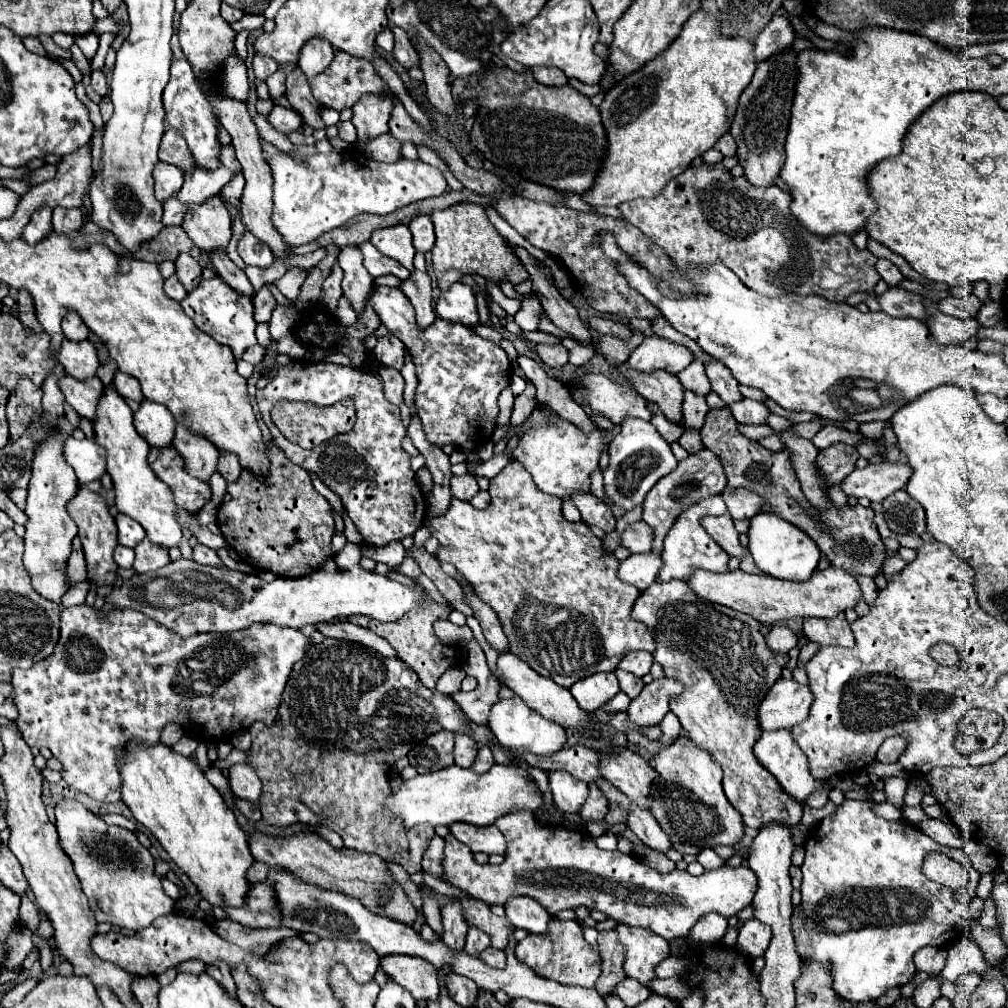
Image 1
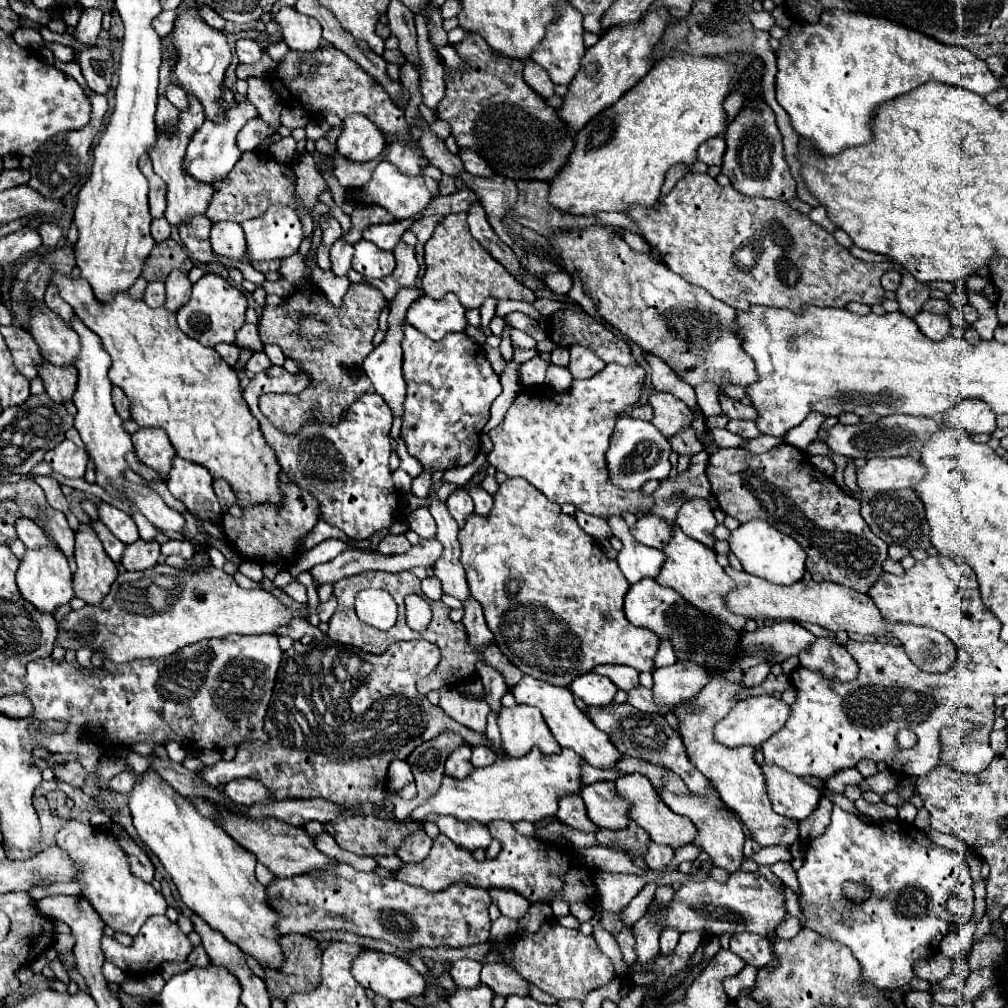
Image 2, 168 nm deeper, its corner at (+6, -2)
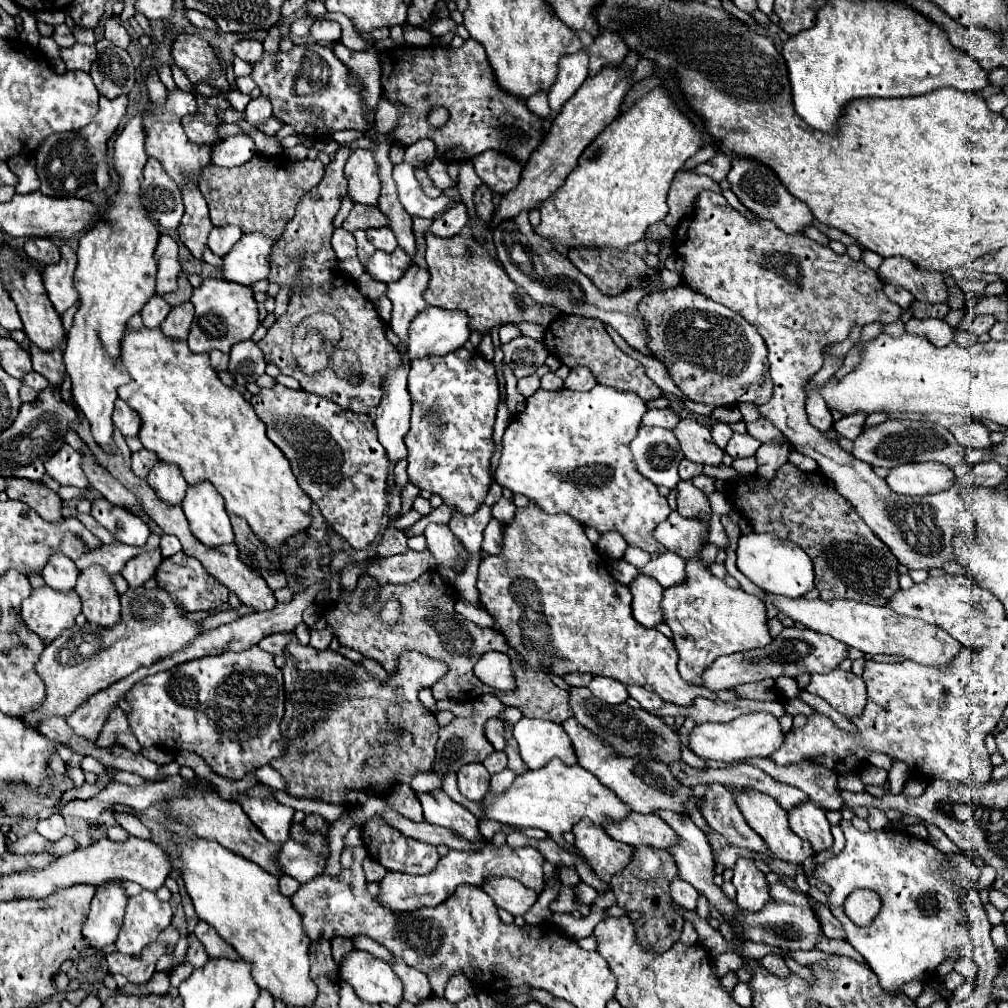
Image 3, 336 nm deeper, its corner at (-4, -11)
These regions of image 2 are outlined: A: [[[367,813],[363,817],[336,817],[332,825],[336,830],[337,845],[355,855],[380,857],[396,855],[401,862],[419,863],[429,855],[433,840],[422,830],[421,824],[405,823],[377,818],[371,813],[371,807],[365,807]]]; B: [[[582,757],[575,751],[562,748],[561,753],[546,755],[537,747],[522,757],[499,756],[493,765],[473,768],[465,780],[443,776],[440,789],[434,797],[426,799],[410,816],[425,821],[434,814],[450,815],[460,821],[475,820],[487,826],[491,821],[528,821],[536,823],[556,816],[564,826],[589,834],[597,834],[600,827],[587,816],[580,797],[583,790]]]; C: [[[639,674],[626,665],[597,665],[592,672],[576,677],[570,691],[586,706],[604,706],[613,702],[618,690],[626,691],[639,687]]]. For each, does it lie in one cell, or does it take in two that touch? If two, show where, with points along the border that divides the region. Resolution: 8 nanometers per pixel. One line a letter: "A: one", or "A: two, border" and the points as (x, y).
A: two, border (421, 830), (411, 832), (395, 849), (395, 854)
B: two, border (579, 796), (575, 793), (563, 796), (557, 803), (556, 815)
C: two, border (592, 672), (606, 676), (618, 689)

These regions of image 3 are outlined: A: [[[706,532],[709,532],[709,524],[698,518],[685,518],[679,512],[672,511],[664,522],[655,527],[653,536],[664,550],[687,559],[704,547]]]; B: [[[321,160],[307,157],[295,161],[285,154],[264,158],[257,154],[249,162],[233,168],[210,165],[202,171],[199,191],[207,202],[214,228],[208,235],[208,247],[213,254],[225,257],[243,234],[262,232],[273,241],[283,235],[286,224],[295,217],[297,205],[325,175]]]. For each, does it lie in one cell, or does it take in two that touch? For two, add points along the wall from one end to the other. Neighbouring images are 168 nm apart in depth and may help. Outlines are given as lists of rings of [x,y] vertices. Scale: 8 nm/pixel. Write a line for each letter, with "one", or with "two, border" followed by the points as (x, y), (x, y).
A: one
B: two, border (214, 227), (236, 224), (244, 232)

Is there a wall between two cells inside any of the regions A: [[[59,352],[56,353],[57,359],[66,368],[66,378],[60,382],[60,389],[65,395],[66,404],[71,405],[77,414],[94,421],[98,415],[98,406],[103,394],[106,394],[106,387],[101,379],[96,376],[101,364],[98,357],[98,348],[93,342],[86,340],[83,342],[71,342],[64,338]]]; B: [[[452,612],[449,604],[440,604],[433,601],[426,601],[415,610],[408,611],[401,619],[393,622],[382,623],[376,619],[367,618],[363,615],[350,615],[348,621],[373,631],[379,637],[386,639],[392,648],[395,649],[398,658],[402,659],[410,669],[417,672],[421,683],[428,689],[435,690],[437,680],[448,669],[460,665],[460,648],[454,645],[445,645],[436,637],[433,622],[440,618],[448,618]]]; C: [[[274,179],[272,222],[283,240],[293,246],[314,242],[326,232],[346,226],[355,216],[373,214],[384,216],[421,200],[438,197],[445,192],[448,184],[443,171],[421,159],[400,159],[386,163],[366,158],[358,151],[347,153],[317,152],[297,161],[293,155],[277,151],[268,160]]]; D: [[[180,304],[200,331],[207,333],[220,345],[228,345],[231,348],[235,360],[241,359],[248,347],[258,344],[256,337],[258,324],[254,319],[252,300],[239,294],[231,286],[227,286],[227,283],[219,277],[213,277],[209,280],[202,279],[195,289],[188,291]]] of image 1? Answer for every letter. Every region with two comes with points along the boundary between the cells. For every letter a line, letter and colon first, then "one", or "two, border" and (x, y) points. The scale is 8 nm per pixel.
A: two, border (67, 374), (78, 380), (96, 376)
B: one
C: one
D: one

